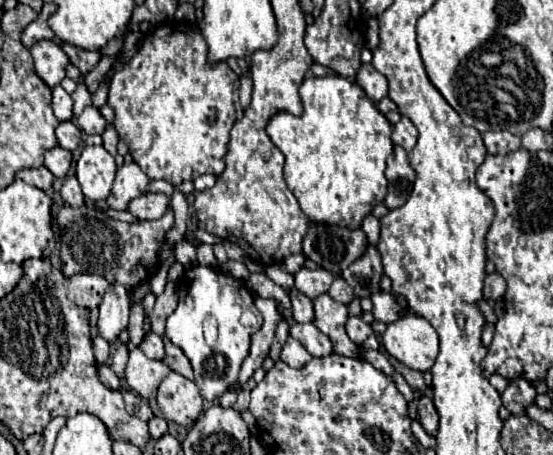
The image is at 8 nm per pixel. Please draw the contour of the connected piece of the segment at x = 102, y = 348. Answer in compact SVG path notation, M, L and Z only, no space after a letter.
M100 335L94 339L94 355L96 355L98 365L104 365L104 363L108 361L108 357L110 357L110 345L108 345L108 341L106 341L104 337L100 337Z

